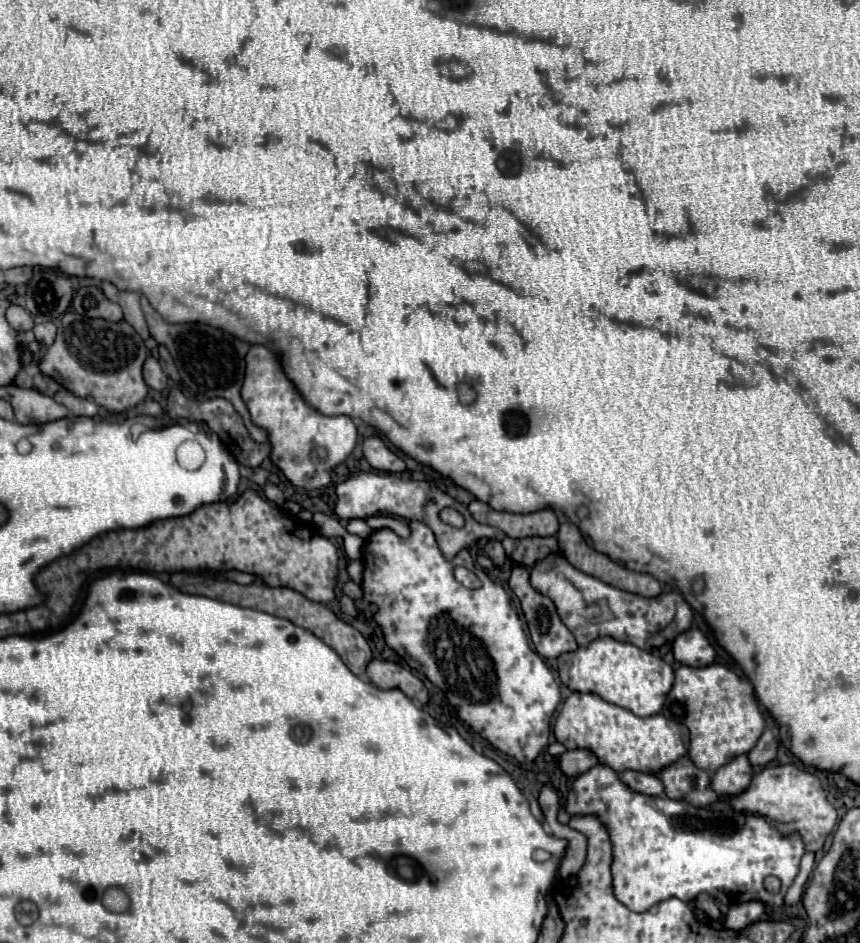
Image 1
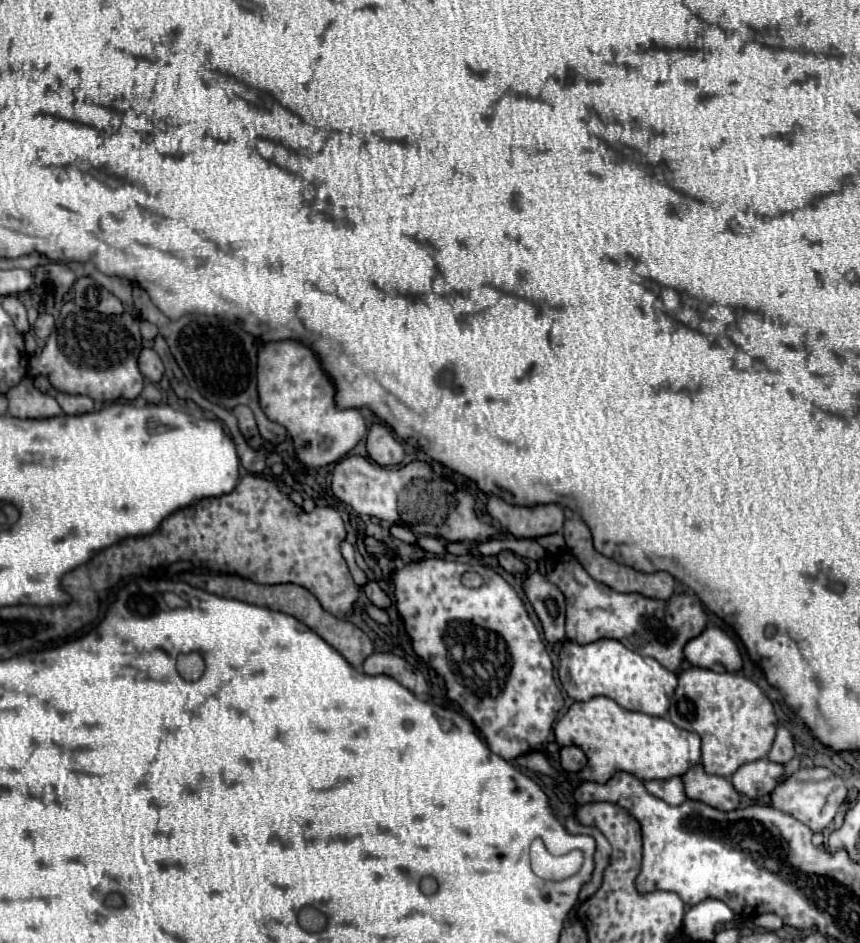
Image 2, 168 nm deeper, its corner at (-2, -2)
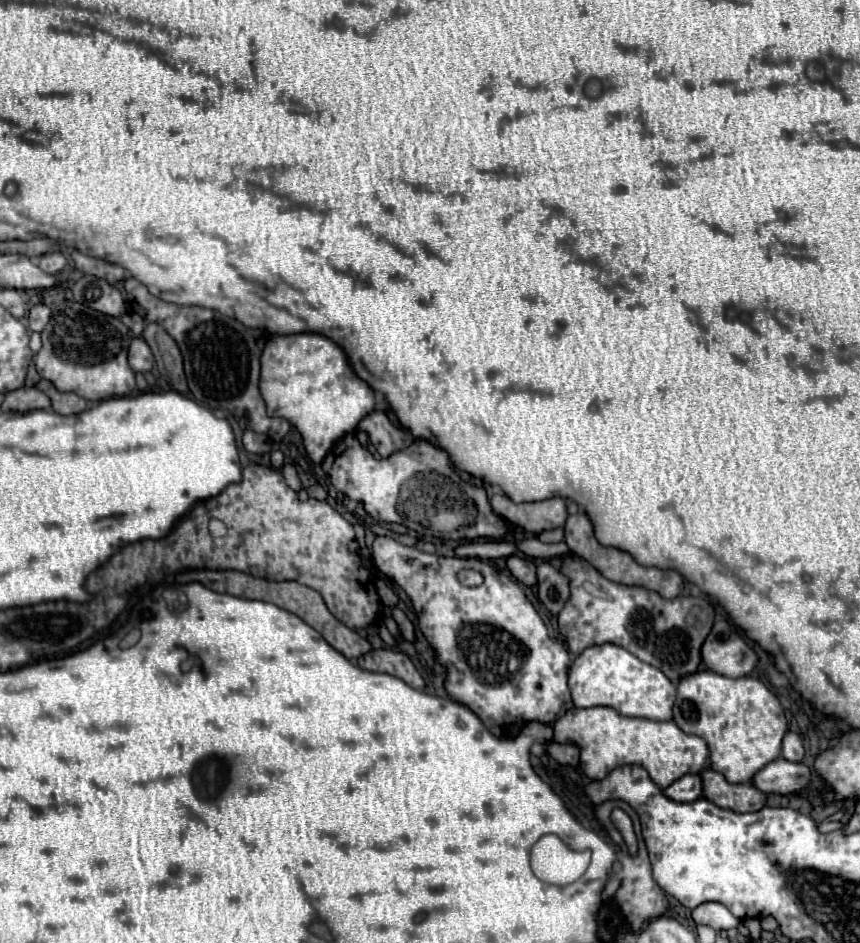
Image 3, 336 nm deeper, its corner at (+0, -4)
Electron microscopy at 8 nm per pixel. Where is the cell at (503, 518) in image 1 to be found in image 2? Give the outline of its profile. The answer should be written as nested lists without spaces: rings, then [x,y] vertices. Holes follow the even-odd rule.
[[[498,496],[488,500],[488,514],[496,518],[516,538],[540,538],[562,530],[564,512],[558,504],[540,504],[534,508],[512,506]]]

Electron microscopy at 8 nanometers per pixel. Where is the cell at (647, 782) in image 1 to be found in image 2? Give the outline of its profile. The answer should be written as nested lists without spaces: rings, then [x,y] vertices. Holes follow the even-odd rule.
[[[672,776],[666,780],[650,780],[646,782],[648,792],[656,794],[656,798],[668,802],[670,806],[678,806],[686,800],[686,792],[684,792],[684,782],[680,776]]]

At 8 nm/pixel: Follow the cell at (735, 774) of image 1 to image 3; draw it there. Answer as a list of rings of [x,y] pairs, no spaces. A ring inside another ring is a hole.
[[[784,758],[772,760],[754,776],[752,784],[764,794],[792,794],[808,784],[810,770],[804,764],[788,762]]]

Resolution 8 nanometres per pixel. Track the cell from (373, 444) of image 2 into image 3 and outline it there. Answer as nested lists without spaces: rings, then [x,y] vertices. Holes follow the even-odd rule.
[[[384,412],[368,414],[358,424],[358,430],[368,432],[370,442],[374,444],[376,452],[382,458],[388,458],[392,452],[398,452],[398,450],[402,450],[414,442],[414,436],[404,428],[396,428]]]

